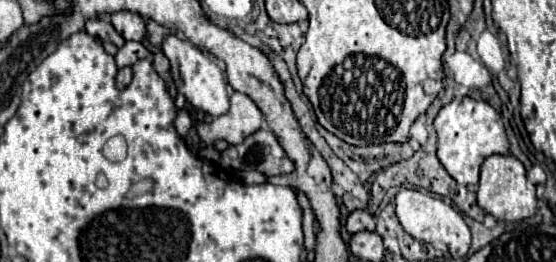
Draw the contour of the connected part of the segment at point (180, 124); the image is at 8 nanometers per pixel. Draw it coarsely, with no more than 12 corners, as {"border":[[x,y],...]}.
{"border":[[179,112],[174,125],[185,138],[193,125],[189,112]]}

